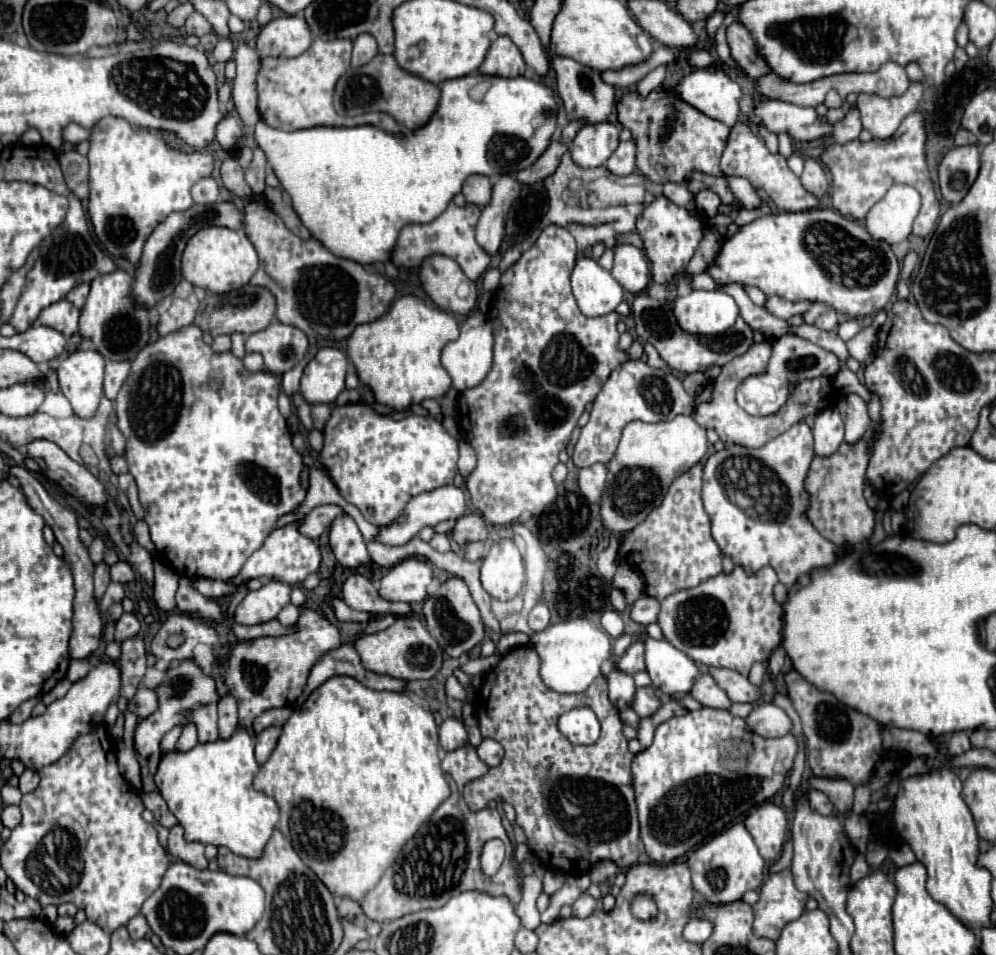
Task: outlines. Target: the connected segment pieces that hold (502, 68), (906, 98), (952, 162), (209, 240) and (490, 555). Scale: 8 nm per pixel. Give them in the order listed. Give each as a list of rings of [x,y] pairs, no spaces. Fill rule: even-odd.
[[[497,36],[489,46],[483,64],[479,66],[479,72],[489,76],[515,78],[525,74],[525,60],[509,36]]]
[[[911,84],[901,98],[881,98],[875,94],[859,94],[857,106],[861,112],[863,128],[873,134],[873,138],[889,138],[899,128],[901,120],[917,110],[925,86]]]
[[[957,146],[951,148],[939,164],[939,190],[941,196],[957,204],[963,200],[979,174],[979,148]]]
[[[209,226],[199,230],[191,240],[187,242],[187,248],[181,258],[181,270],[183,276],[209,292],[223,294],[229,290],[237,290],[245,284],[249,284],[251,276],[257,272],[259,260],[253,244],[249,238],[243,234],[243,230],[231,230],[231,228],[221,228],[221,226]]]
[[[499,540],[491,546],[481,566],[481,584],[497,600],[511,600],[523,590],[525,570],[517,546],[511,540]]]

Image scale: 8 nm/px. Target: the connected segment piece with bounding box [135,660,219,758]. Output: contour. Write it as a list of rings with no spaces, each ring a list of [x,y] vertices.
[[[193,660],[175,662],[167,670],[163,684],[157,688],[157,696],[159,696],[159,708],[151,716],[143,718],[135,728],[135,748],[137,748],[139,756],[149,758],[151,754],[159,752],[159,742],[165,736],[165,732],[169,732],[175,724],[179,724],[183,720],[197,724],[199,742],[213,742],[213,740],[219,738],[217,718],[215,718],[219,694],[215,690],[213,678],[207,676],[207,674],[201,674],[201,668]]]

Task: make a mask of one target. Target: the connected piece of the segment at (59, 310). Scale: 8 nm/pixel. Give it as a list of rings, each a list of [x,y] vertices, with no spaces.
[[[59,300],[55,304],[51,304],[49,308],[45,308],[39,314],[39,324],[49,326],[59,330],[61,334],[65,334],[67,338],[71,338],[77,332],[77,320],[79,320],[79,310],[69,302],[69,300]]]

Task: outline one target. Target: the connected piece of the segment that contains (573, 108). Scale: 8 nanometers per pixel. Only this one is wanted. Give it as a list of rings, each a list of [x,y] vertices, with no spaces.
[[[553,58],[553,68],[557,74],[557,90],[565,104],[569,120],[583,120],[585,124],[597,124],[609,118],[615,106],[615,88],[605,84],[597,70],[569,58]]]

